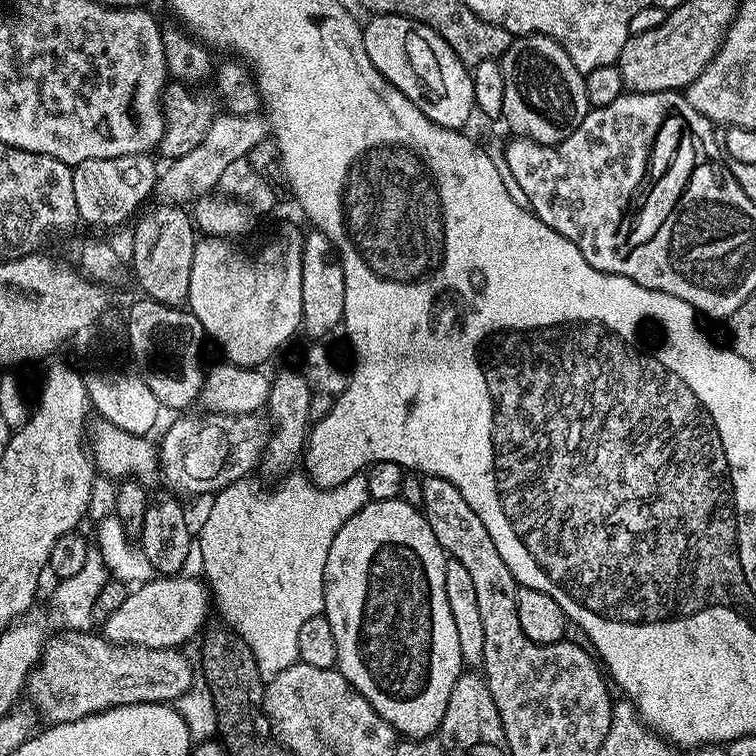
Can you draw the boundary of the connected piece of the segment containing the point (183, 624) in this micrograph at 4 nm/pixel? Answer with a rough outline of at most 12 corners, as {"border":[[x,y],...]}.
{"border":[[203,579],[133,587],[108,643],[179,649],[205,627]]}

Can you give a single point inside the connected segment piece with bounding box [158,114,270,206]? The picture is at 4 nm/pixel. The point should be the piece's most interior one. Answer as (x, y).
(230, 138)

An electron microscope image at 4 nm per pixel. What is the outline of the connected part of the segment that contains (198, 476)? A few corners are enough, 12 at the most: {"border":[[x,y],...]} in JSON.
{"border":[[260,414],[184,416],[158,440],[166,487],[208,498],[251,477]]}

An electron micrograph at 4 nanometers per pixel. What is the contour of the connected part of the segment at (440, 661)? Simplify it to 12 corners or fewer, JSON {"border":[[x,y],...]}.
{"border":[[369,499],[326,558],[336,668],[435,737],[465,667],[444,547]]}

